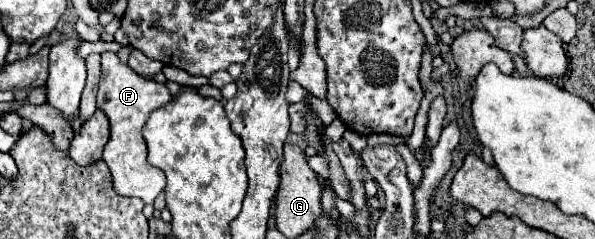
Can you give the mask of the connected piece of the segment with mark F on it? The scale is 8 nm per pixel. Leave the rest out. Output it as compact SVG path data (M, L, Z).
M101 53L101 67L103 75L99 81L97 107L105 111L111 123L111 139L105 145L103 161L109 165L113 187L117 189L117 193L125 197L139 197L145 203L153 203L155 197L165 189L167 179L161 169L155 169L147 163L143 127L149 119L149 113L153 109L159 109L161 105L167 105L173 99L173 95L165 85L139 77L135 71L129 69L129 65L123 65L115 53Z

